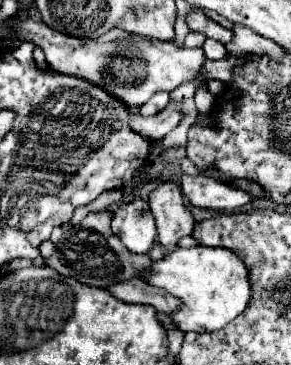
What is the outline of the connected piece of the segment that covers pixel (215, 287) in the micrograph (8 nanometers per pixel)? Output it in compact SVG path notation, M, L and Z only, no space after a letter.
M196 245L192 249L176 249L160 261L152 261L150 273L146 273L146 283L168 291L182 301L182 307L170 315L170 319L184 333L222 329L236 319L250 301L250 281L244 263L232 251L222 247Z

